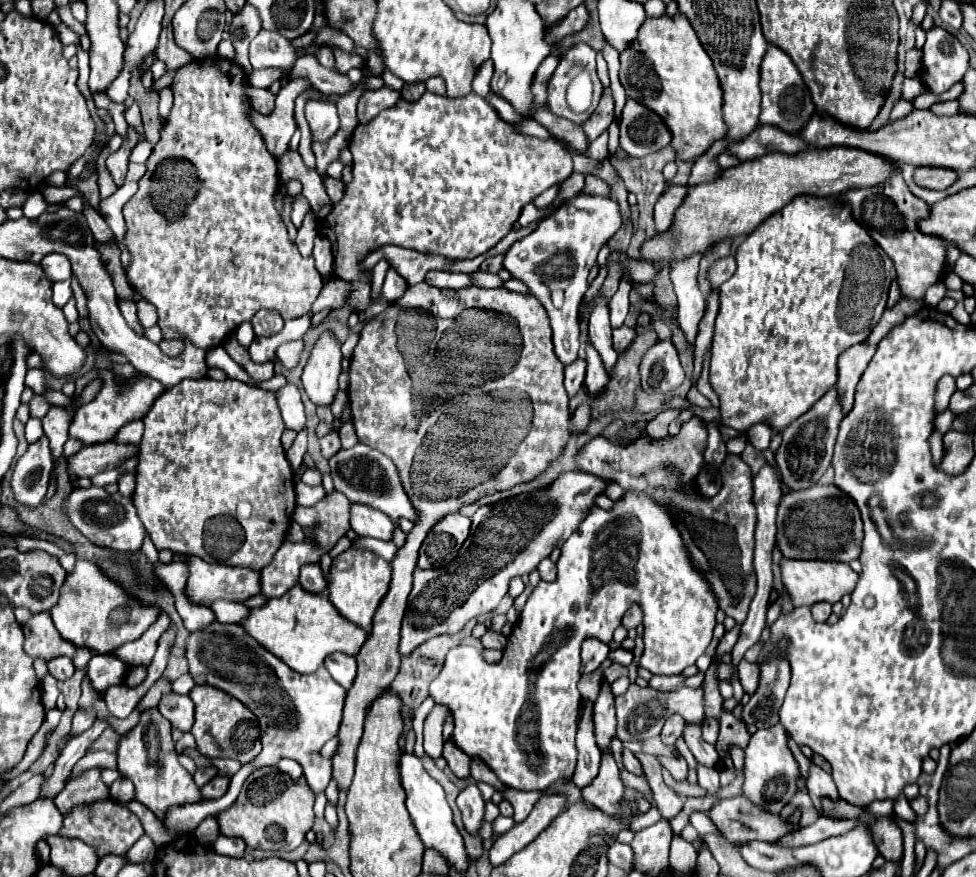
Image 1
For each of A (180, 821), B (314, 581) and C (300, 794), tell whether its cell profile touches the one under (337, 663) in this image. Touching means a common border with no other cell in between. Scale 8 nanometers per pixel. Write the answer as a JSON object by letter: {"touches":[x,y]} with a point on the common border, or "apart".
{"A":{"touches":[333,678]},"B":"apart","C":"apart"}

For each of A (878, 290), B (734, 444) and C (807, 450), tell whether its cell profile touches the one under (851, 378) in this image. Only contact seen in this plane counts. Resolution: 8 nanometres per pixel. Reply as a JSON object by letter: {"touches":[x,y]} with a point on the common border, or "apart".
{"A":{"touches":[839,356]},"B":"apart","C":{"touches":[838,401]}}

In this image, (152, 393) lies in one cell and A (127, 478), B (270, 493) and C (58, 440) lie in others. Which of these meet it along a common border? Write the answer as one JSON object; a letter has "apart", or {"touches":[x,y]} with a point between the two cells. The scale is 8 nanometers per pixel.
{"A":"apart","B":{"touches":[152,403]},"C":{"touches":[68,425]}}

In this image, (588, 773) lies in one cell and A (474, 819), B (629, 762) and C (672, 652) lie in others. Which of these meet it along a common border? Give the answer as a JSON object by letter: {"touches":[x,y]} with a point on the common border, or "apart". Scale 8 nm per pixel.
{"A":"apart","B":"apart","C":{"touches":[576,738]}}

